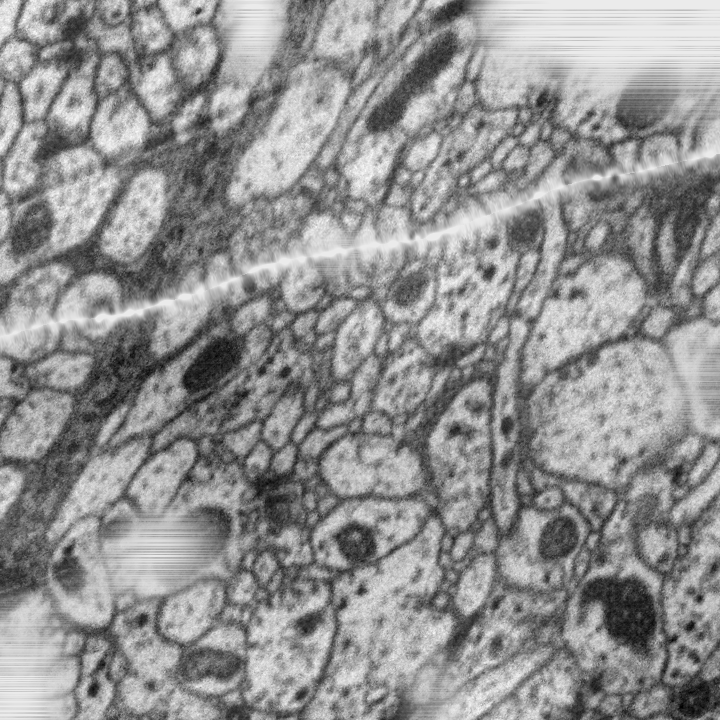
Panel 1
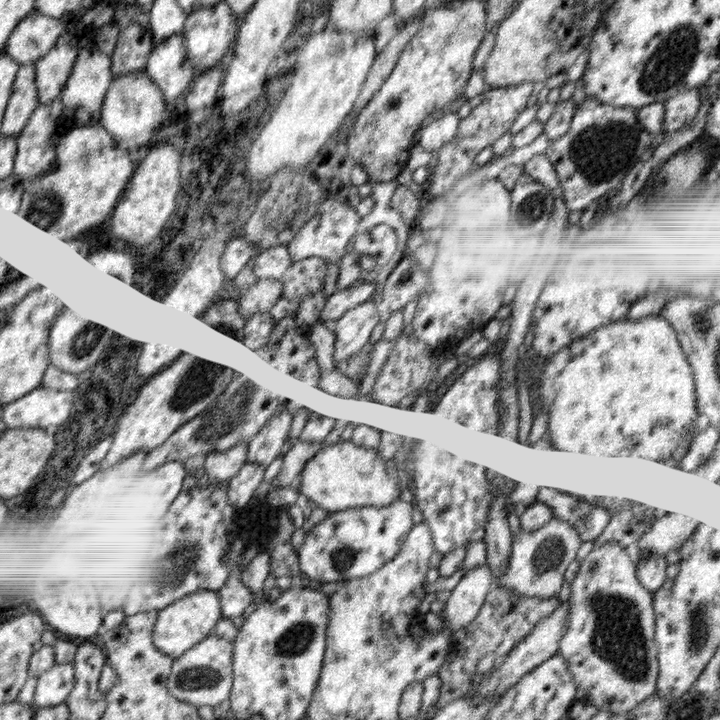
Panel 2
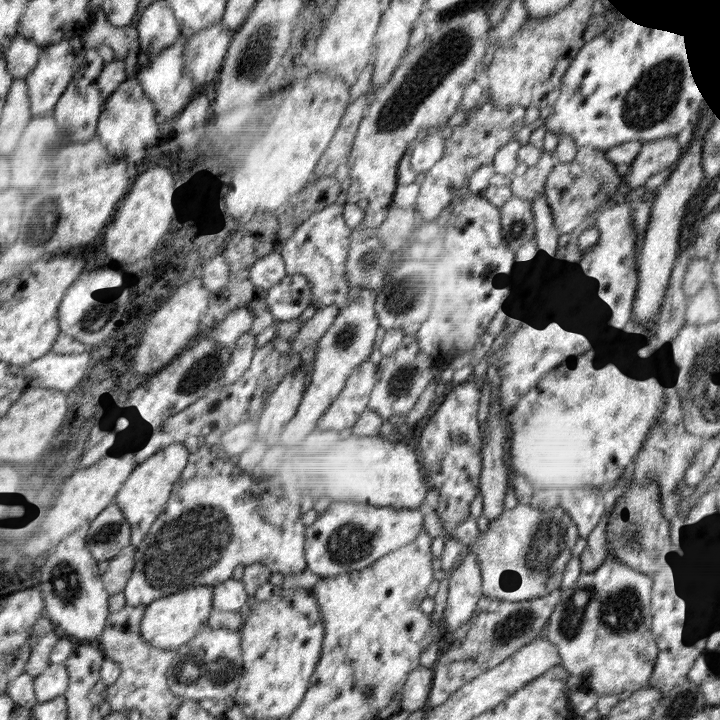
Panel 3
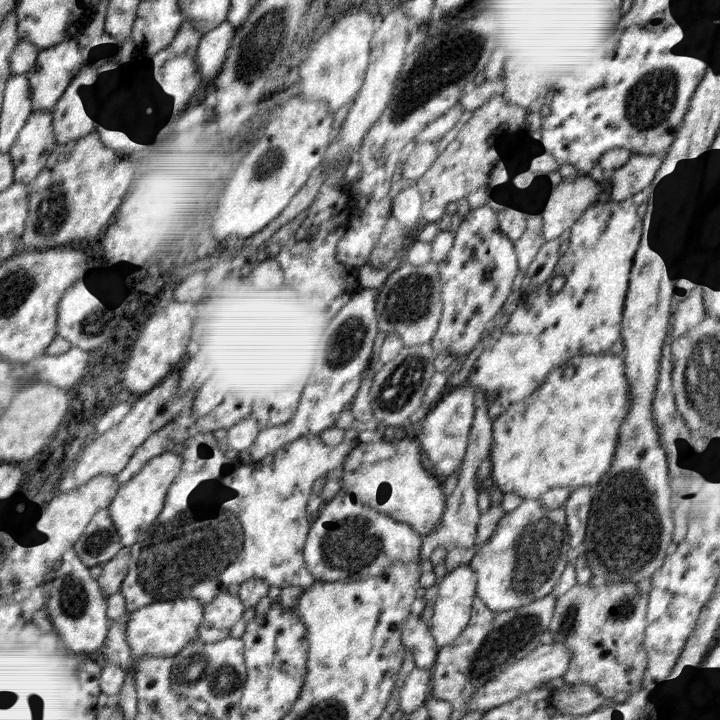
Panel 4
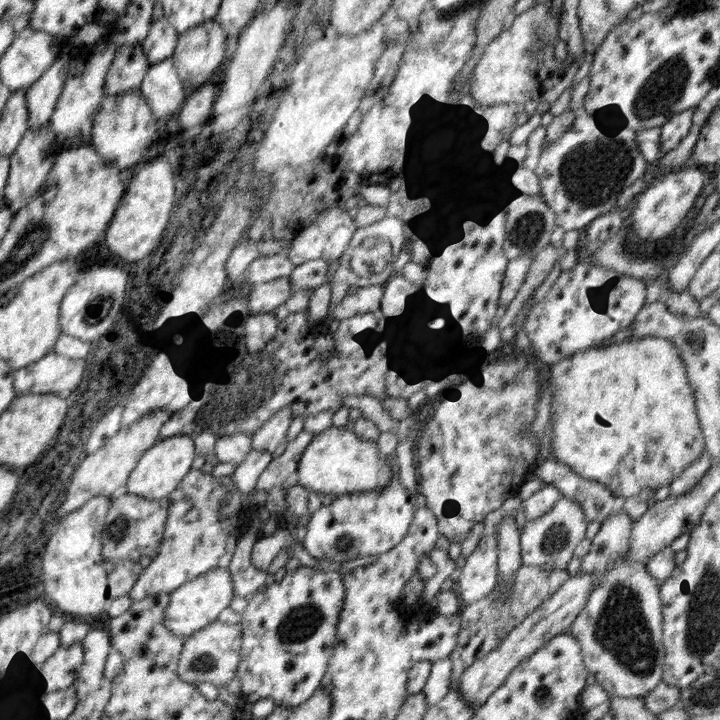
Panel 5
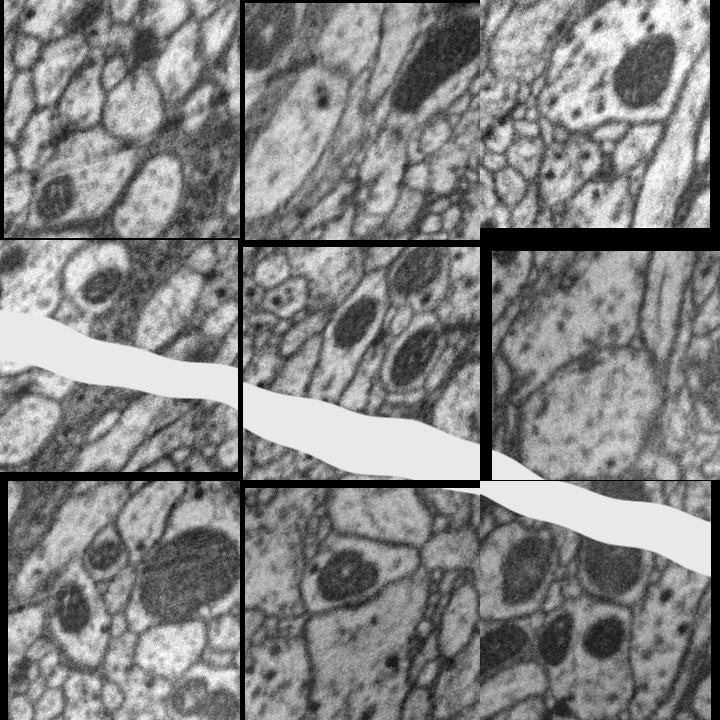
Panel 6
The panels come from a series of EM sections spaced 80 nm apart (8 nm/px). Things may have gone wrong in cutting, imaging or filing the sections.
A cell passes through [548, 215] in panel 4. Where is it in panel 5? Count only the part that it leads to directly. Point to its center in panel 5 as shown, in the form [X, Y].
[582, 177]

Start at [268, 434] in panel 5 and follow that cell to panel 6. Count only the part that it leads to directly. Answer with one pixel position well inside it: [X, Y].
[290, 384]

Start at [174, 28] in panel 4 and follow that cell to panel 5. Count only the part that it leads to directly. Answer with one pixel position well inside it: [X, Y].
[160, 44]

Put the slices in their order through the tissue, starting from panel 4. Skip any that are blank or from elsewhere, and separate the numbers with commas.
4, 6, 3, 1, 2, 5

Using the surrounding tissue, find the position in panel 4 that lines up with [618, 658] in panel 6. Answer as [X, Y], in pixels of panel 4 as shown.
[636, 628]

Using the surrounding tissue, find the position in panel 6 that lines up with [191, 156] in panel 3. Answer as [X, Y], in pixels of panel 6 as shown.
[198, 139]

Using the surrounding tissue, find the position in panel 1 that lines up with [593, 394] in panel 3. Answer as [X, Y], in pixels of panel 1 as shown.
[600, 392]

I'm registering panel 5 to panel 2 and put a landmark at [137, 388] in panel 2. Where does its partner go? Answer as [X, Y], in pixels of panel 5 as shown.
[147, 362]

